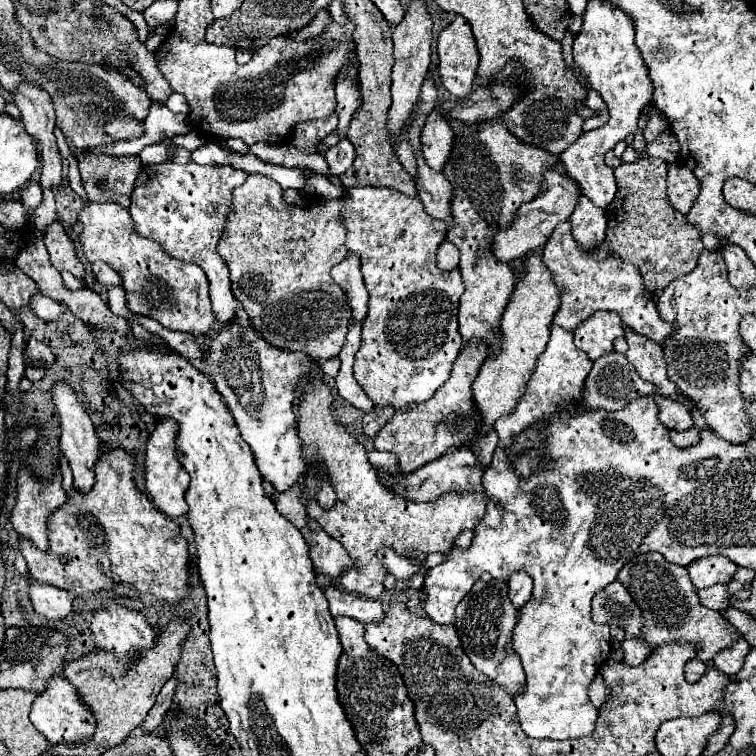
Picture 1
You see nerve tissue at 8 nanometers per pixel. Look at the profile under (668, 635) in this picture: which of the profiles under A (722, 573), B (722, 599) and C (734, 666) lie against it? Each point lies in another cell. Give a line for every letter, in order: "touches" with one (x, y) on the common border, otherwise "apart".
A: touches (690, 578)
B: touches (702, 604)
C: touches (727, 649)

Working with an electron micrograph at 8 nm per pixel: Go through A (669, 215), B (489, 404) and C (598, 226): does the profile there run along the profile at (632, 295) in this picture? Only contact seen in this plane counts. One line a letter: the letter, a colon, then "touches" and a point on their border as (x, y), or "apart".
A: touches (628, 263)
B: touches (555, 284)
C: touches (575, 238)

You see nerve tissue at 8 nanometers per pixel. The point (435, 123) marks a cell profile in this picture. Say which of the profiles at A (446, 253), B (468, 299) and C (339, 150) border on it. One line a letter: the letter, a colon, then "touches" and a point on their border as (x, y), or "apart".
A: apart
B: touches (450, 150)
C: apart

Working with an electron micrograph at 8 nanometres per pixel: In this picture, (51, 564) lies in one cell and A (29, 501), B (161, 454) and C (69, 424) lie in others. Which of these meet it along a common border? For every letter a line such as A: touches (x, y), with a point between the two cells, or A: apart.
A: touches (47, 531)
B: touches (157, 507)
C: touches (95, 476)

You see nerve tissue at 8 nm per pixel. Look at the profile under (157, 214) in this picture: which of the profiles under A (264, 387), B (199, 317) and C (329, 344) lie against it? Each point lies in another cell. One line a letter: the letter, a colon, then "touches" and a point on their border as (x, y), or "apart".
A: touches (227, 324)
B: touches (176, 259)
C: touches (220, 238)

